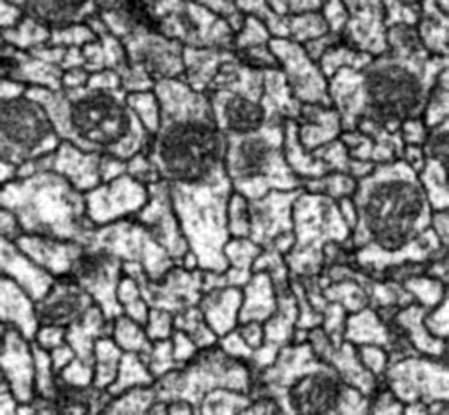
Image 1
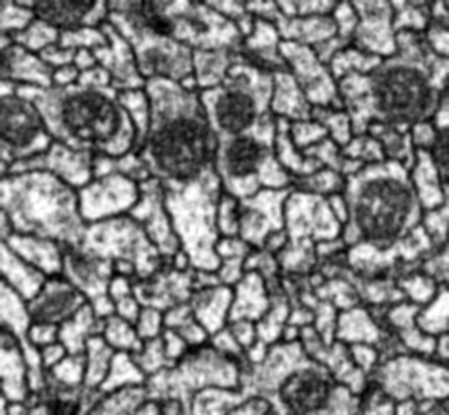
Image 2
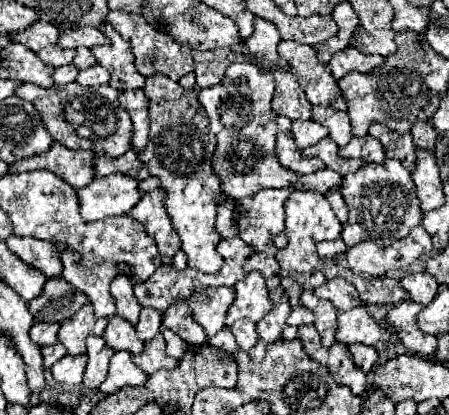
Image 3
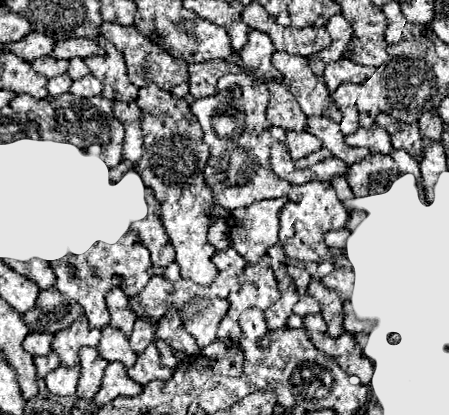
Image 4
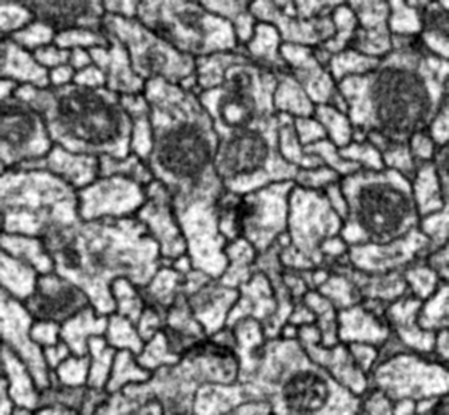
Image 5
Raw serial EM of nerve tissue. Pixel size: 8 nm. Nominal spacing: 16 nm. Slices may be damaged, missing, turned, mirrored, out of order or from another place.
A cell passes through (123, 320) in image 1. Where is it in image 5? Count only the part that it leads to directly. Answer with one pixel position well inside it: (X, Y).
(121, 335)

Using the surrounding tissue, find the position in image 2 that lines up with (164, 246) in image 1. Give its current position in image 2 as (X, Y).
(155, 244)

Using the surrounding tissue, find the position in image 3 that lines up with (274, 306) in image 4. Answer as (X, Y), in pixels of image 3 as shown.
(267, 317)

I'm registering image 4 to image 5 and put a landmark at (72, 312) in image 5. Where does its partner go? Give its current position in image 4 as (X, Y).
(67, 324)

